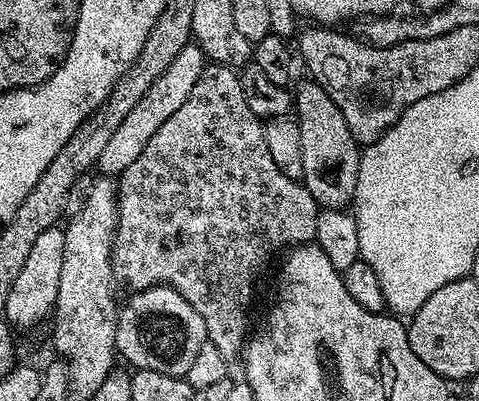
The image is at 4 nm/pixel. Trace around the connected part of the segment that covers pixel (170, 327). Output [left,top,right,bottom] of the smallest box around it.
[115,287,207,376]

